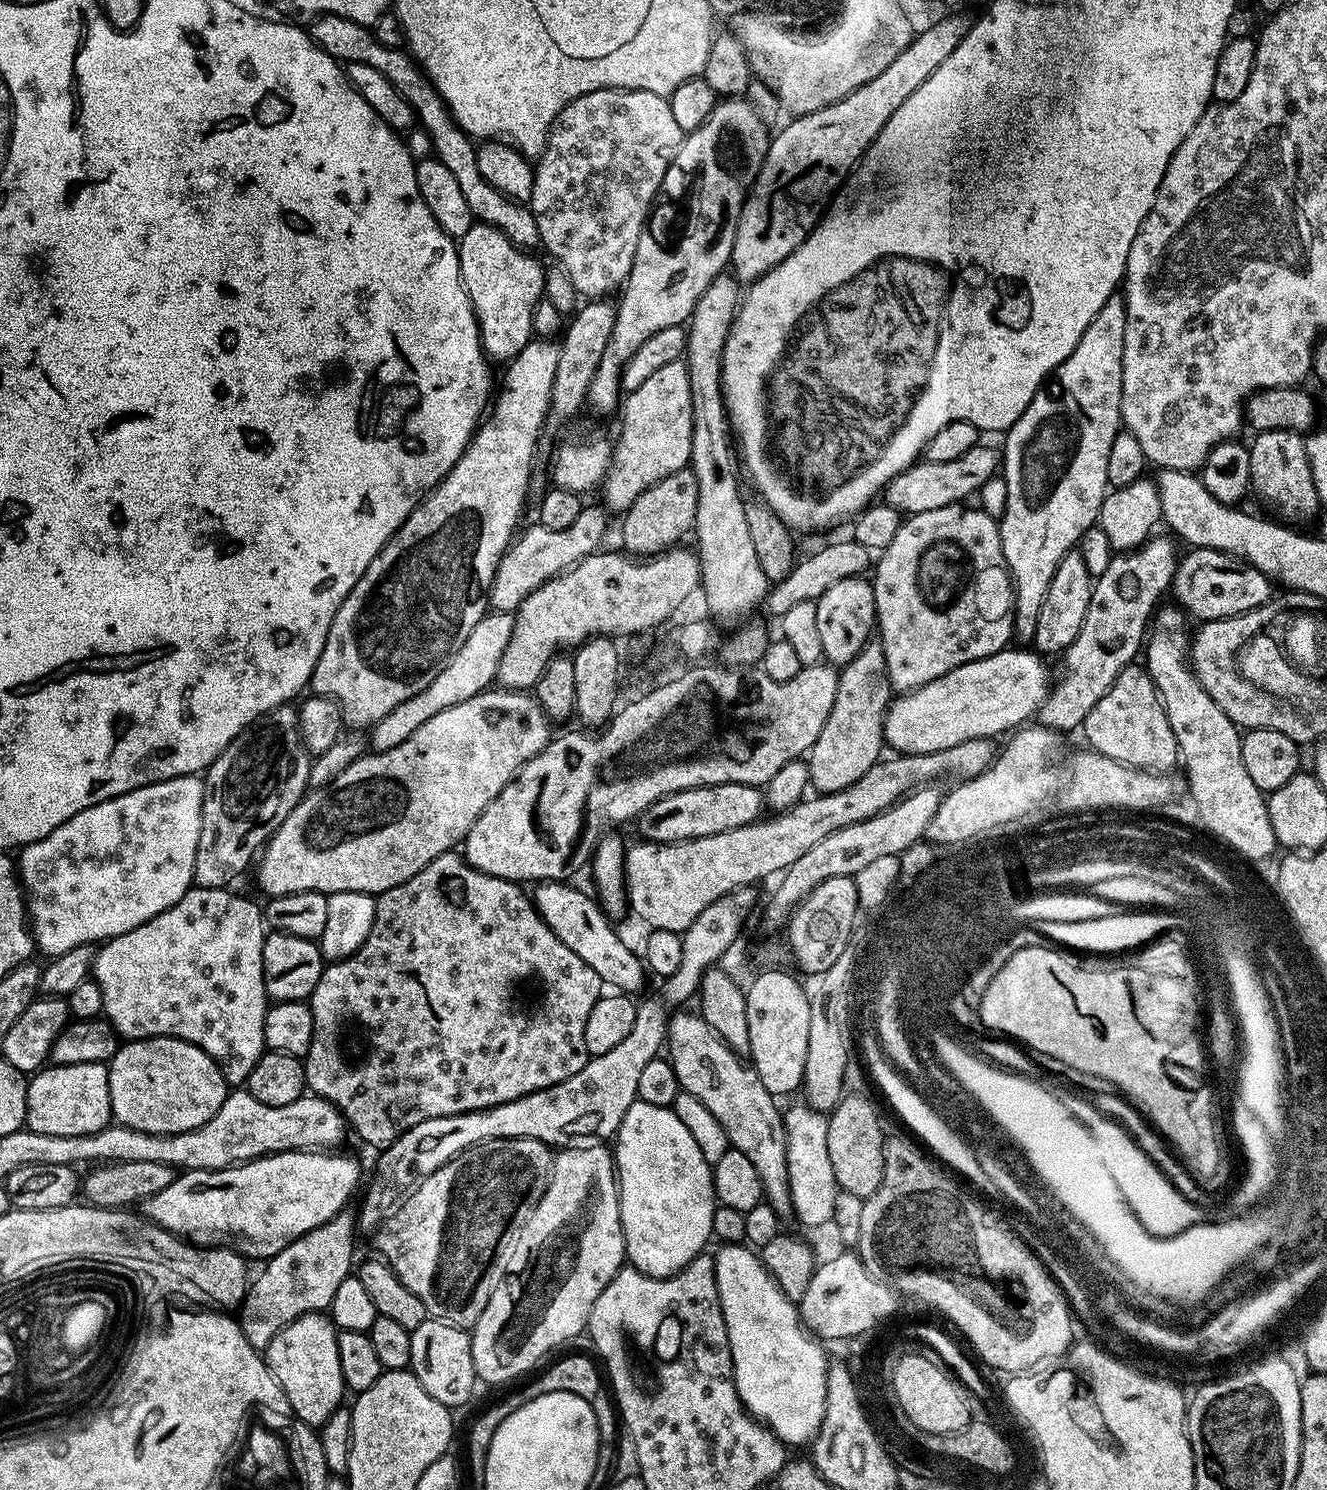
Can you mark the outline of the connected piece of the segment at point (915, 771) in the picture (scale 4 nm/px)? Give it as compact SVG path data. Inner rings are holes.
M971 740L970 742L962 742L958 746L950 746L945 752L931 752L930 754L922 754L921 756L905 756L903 754L893 755L893 760L881 758L876 761L874 766L870 766L870 770L866 770L866 774L862 774L862 778L858 778L858 782L854 782L850 786L846 786L846 790L838 790L837 792L825 792L823 794L813 795L811 798L805 798L796 804L793 808L789 808L787 812L769 815L767 818L761 818L755 824L747 824L738 830L726 830L722 834L710 834L706 838L694 838L693 840L683 840L677 844L653 844L651 842L639 842L627 849L624 854L624 877L626 878L626 886L628 887L628 907L631 915L636 915L642 923L648 924L649 929L657 928L658 930L670 930L671 932L679 932L683 934L690 926L690 922L694 922L694 918L698 918L698 914L702 914L702 910L706 910L706 906L710 906L712 902L718 902L718 898L722 898L726 894L730 894L739 888L759 885L759 880L764 880L767 876L775 877L777 874L783 873L785 868L789 868L794 862L798 862L798 858L802 858L802 854L806 854L806 850L810 850L817 844L822 842L822 838L830 838L830 834L834 834L838 830L842 830L846 826L854 826L854 822L866 822L866 818L874 818L880 812L891 808L892 805L900 803L909 792L913 791L917 786L928 786L939 776L960 776L956 778L971 778L973 776L981 776L987 770L989 764L994 759L994 748L992 752L993 741L987 740Z

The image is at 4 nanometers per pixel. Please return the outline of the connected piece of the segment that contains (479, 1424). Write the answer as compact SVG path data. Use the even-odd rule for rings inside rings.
M591 1355L588 1356L564 1356L557 1364L552 1364L533 1384L525 1386L521 1392L516 1392L513 1396L508 1396L505 1400L500 1400L497 1404L492 1404L476 1421L472 1424L472 1433L468 1436L468 1460L472 1463L472 1468L476 1474L483 1473L484 1463L486 1462L486 1454L488 1447L492 1441L492 1435L498 1430L498 1426L502 1426L502 1422L506 1422L506 1418L510 1418L510 1414L518 1406L522 1406L528 1400L538 1398L542 1394L550 1394L551 1392L569 1392L570 1394L578 1394L578 1398L589 1402L595 1401L596 1395L600 1392L600 1376L602 1380L602 1372L598 1367L597 1361Z

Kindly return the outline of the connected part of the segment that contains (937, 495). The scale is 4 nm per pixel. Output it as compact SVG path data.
M976 443L962 458L954 458L954 462L930 462L924 460L907 468L898 478L888 483L882 493L883 503L899 508L901 513L911 514L926 510L942 510L942 506L950 506L967 501L967 496L975 497L986 482L990 482L1001 471L1002 456L992 448L983 448L983 443Z

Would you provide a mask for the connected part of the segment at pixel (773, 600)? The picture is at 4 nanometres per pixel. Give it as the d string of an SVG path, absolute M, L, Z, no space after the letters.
M845 538L836 540L833 544L824 544L817 552L812 552L808 557L797 559L796 565L786 574L784 580L777 580L768 589L766 608L772 618L779 618L786 614L786 610L798 606L798 602L816 601L830 590L830 586L835 586L837 582L842 582L842 578L851 576L864 576L873 567L874 556L868 551L866 546L862 546L856 540Z

